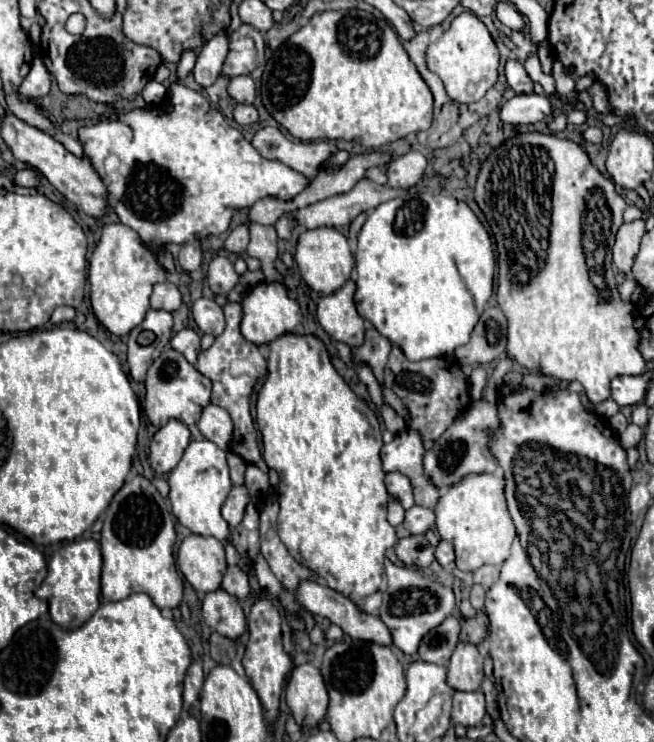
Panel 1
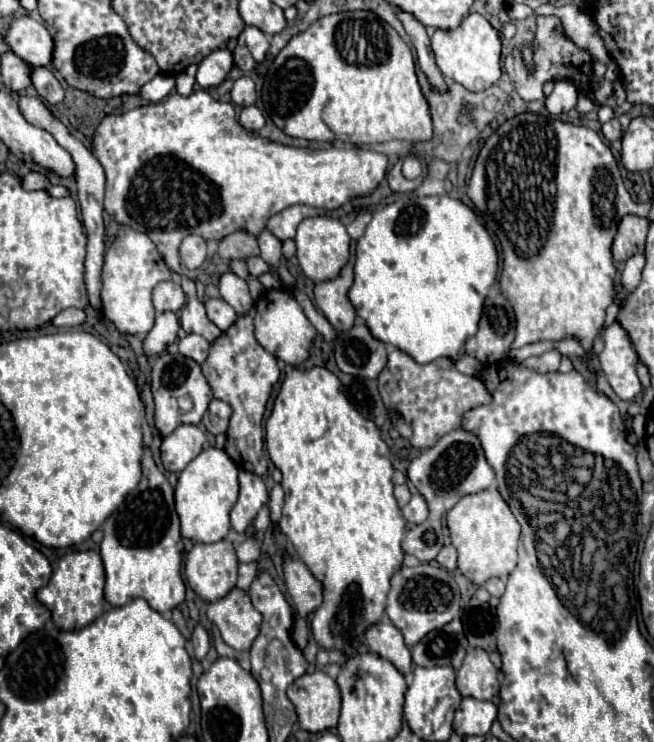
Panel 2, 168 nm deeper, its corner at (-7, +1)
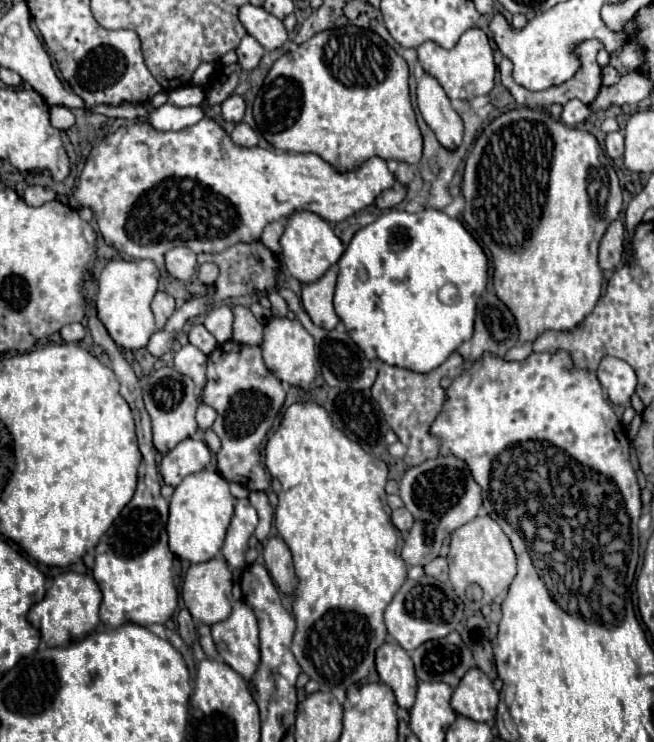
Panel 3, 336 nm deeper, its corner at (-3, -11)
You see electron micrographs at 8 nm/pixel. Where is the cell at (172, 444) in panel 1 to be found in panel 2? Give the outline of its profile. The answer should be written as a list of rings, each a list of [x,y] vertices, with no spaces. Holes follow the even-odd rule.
[[[183,424],[175,428],[161,444],[161,462],[169,472],[181,472],[205,446],[207,438],[203,430],[193,424]]]

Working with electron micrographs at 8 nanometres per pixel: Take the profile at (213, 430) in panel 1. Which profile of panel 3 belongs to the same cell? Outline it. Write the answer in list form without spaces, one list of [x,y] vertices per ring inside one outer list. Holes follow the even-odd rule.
[[[201,402],[201,408],[197,410],[197,424],[199,424],[199,430],[203,430],[203,432],[211,430],[215,418],[217,418],[217,412],[213,412],[213,408],[209,408],[207,404]]]

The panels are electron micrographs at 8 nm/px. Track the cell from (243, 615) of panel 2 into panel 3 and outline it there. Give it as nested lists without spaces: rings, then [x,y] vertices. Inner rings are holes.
[[[237,600],[227,620],[211,626],[219,656],[245,680],[251,680],[259,664],[259,628],[253,610]]]

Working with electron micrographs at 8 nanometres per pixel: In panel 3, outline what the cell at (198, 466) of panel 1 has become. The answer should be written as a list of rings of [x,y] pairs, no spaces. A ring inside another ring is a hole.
[[[201,470],[183,478],[169,502],[169,548],[175,556],[189,562],[205,562],[219,554],[227,526],[233,516],[235,498],[229,492],[229,482],[215,470]]]

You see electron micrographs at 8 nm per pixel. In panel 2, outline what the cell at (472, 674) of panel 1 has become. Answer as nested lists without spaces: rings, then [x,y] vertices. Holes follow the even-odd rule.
[[[467,650],[463,666],[457,672],[457,690],[461,696],[473,696],[475,700],[491,700],[495,694],[499,694],[497,668],[485,650]]]

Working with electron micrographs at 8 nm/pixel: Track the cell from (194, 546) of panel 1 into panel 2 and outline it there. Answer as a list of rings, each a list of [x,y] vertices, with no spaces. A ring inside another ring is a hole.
[[[231,542],[195,544],[185,558],[185,576],[203,602],[221,600],[237,582],[237,556]]]

